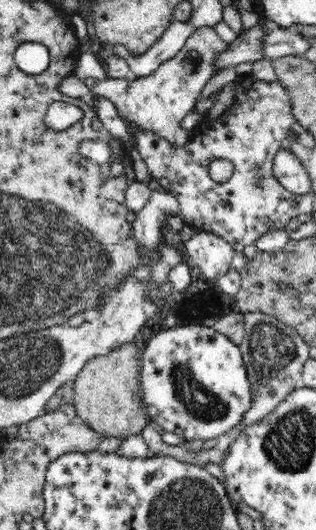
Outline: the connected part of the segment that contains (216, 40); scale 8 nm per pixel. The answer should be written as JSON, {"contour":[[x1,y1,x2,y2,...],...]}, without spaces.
{"contour":[[202,26,191,34,173,58,159,62,159,66,151,74,131,79,108,76,105,80,96,81,90,90,96,97,109,99,132,128,156,133,173,147,185,146,192,131,181,129,181,120,193,111,203,88,219,70,216,68,216,58,228,51,231,45,232,42,223,41,213,27]]}

